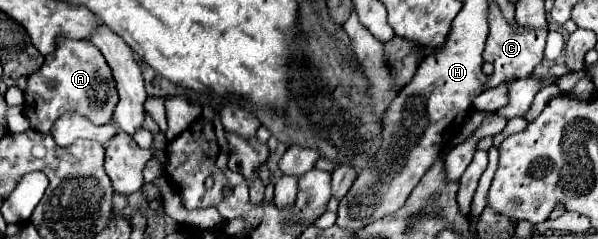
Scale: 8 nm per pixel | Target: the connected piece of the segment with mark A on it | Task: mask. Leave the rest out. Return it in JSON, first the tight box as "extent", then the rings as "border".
{"extent":[24,38,116,132],"border":[[[60,38],[56,50],[46,56],[40,70],[28,76],[28,86],[24,92],[24,116],[38,132],[50,132],[52,124],[66,112],[86,116],[94,124],[108,124],[112,122],[116,102],[116,82],[100,50],[96,50],[90,40]]]}

